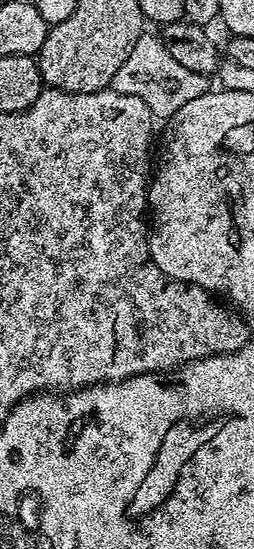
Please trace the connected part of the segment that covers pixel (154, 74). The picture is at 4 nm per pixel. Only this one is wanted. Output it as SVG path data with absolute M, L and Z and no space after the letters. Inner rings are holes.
M145 34L138 38L138 42L134 42L130 58L126 58L126 62L122 62L118 69L118 74L114 74L111 87L122 94L142 98L142 102L146 102L146 106L152 111L153 117L167 118L182 110L186 102L209 91L210 84L205 77L199 76L194 70L186 70L182 62L177 62L159 35Z

